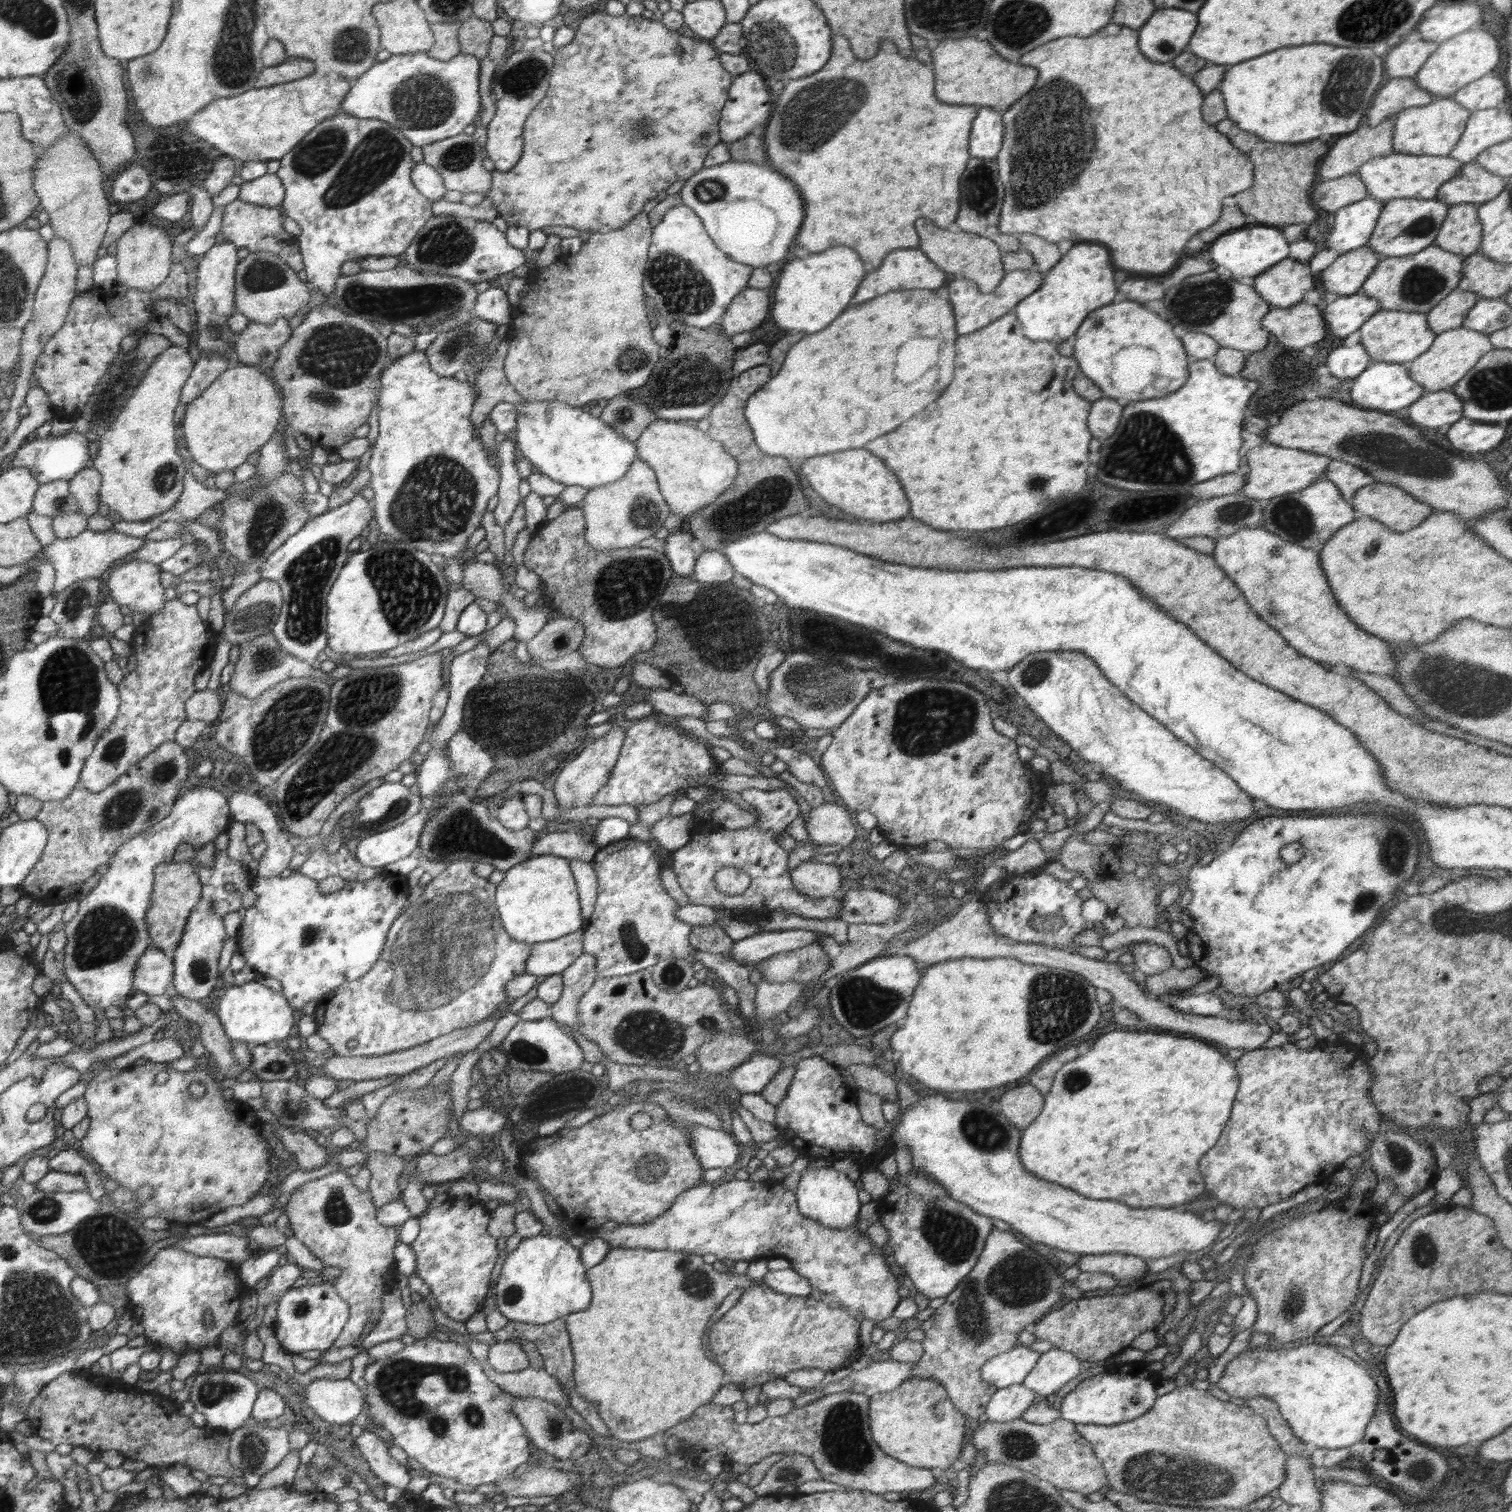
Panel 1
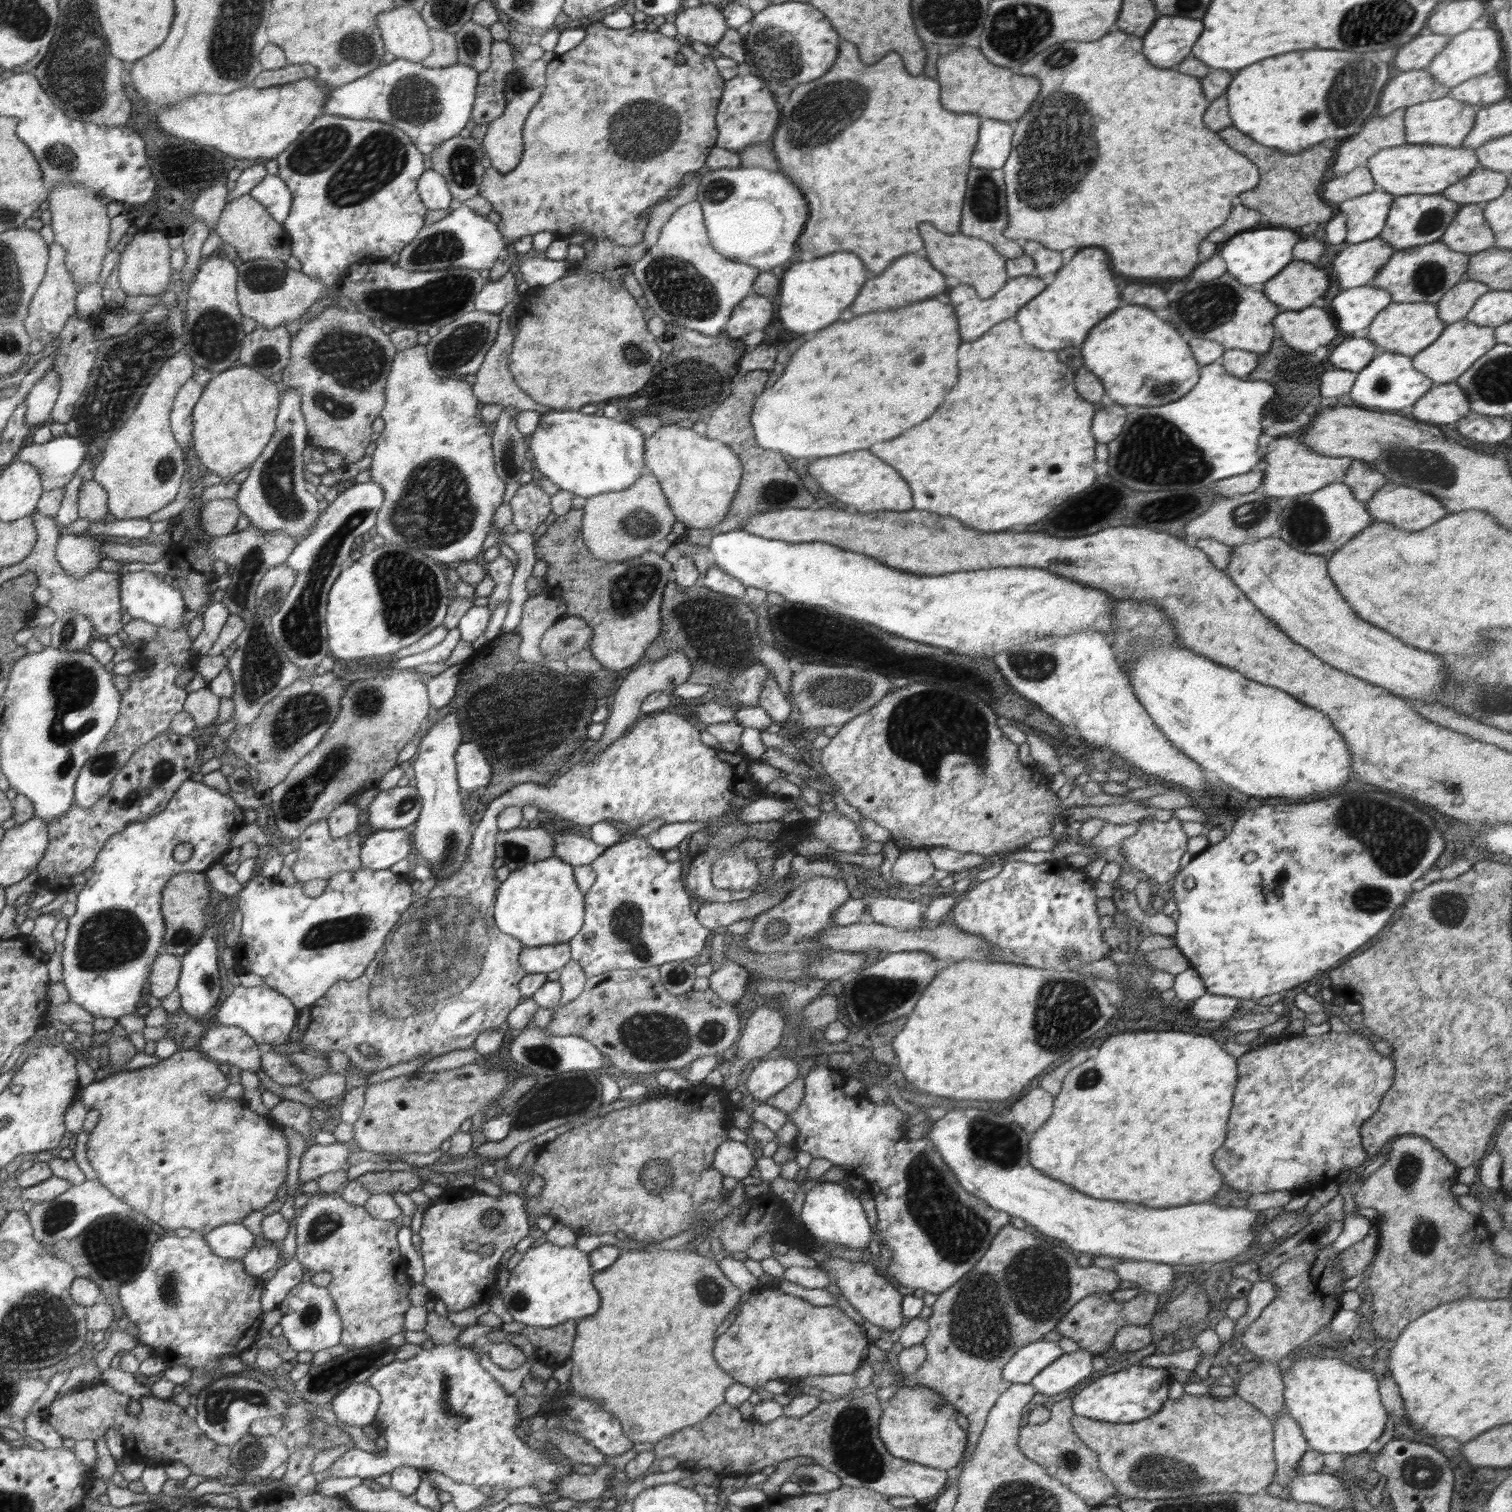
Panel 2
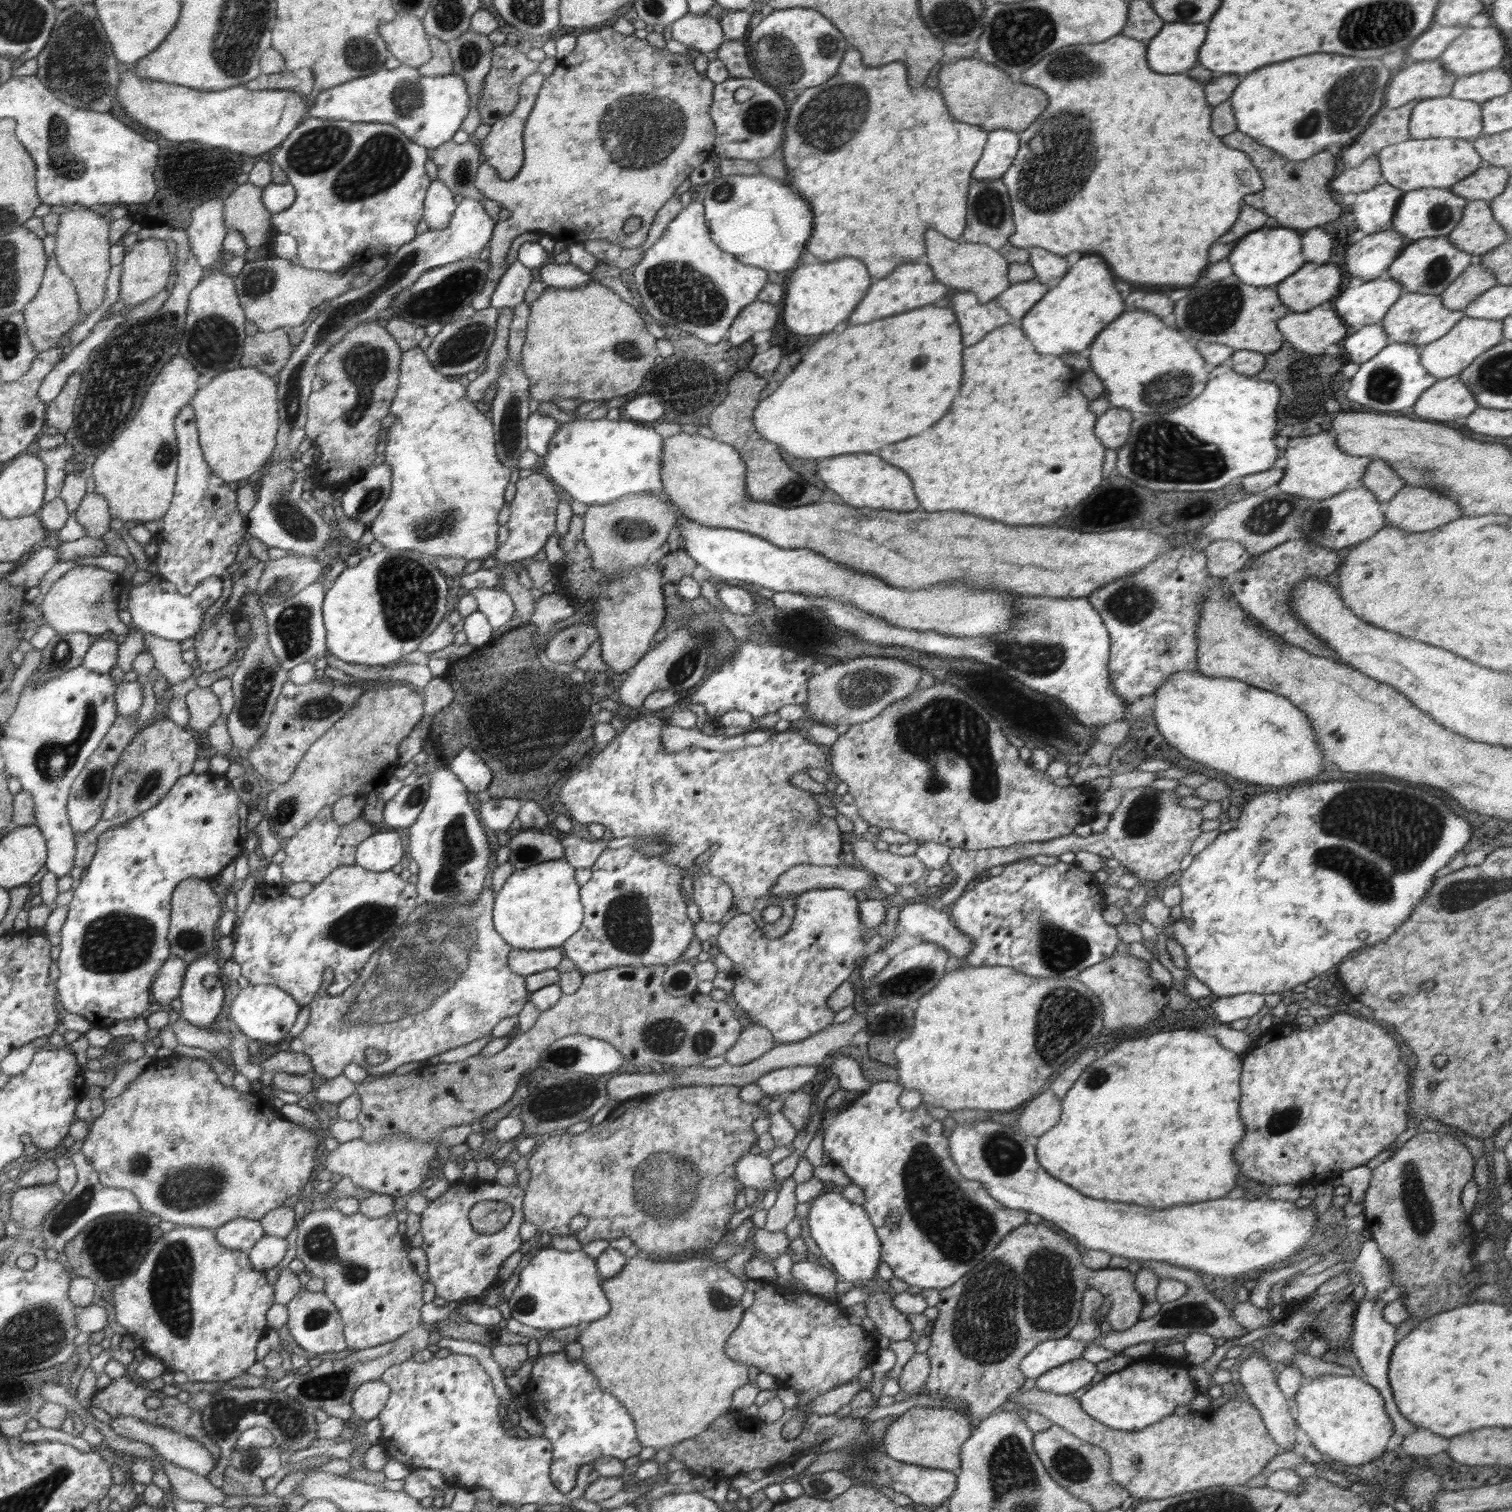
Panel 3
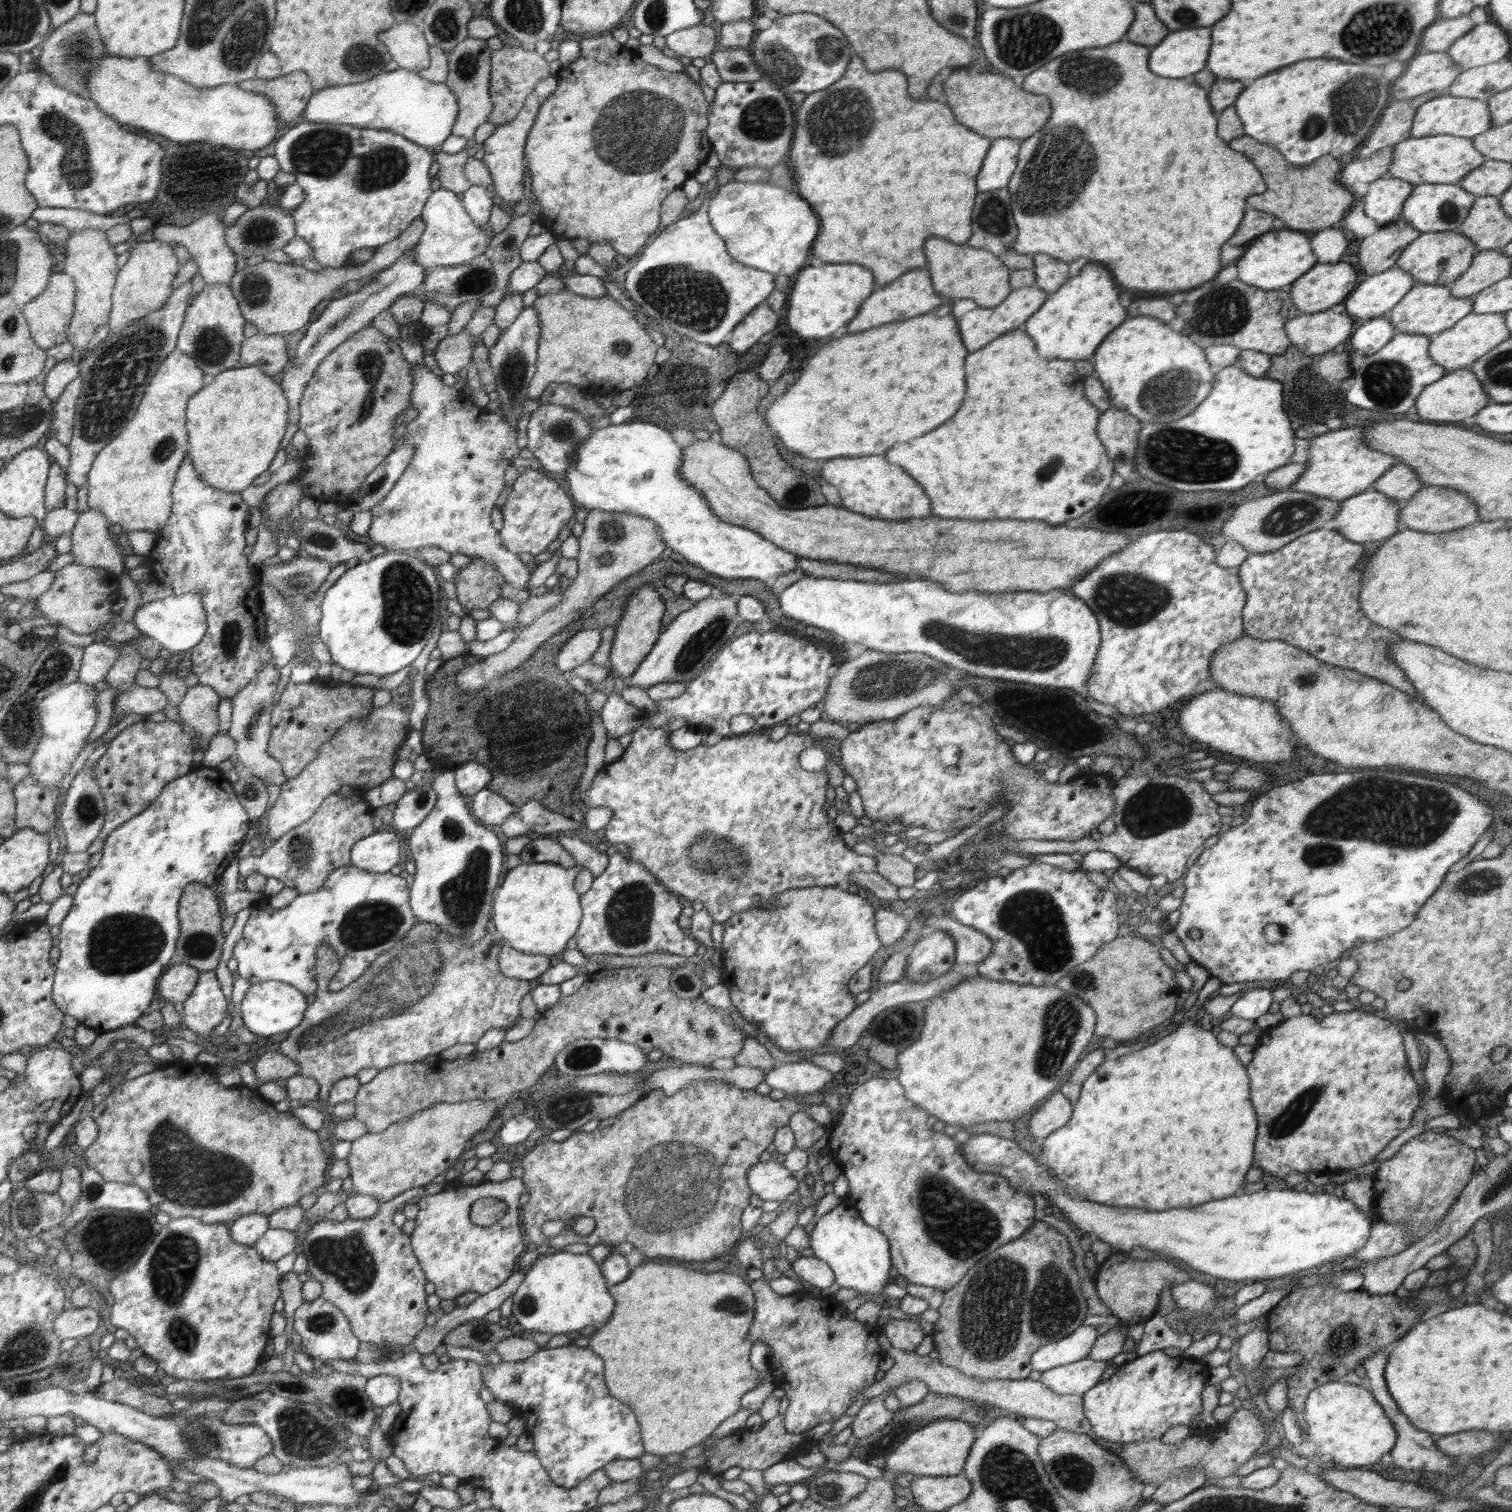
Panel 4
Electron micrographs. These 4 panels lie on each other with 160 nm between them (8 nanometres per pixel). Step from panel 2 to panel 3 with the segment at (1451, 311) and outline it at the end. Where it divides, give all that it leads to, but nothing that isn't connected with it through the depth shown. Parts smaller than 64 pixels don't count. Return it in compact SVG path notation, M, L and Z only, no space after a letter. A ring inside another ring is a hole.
M1475 259L1441 294L1446 308L1464 310L1477 296L1496 285L1496 277Z

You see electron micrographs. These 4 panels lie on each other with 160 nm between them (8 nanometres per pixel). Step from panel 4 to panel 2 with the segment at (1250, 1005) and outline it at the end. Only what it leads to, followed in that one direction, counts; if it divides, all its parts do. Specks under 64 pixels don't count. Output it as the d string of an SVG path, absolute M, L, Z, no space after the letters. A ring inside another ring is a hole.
M1208 992L1193 1001L1192 1014L1202 1022L1221 1023L1235 1016L1241 999L1233 996L1213 995Z

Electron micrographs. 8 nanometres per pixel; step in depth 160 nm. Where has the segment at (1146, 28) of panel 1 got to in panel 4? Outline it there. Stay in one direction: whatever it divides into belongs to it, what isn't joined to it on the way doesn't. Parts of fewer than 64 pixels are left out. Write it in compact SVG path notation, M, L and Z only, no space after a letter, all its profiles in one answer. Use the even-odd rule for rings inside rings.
M1190 28L1170 32L1156 46L1149 56L1149 69L1165 79L1182 79L1206 68L1210 52L1210 30Z

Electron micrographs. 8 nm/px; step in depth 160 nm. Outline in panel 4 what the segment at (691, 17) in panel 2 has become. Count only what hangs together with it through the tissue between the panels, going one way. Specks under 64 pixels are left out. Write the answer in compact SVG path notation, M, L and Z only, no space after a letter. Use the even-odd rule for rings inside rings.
M704 23L666 35L665 40L668 53L690 58L698 58L698 56L708 58L708 54L714 53L714 50L717 49L716 44L719 44L719 38L716 38L714 28Z

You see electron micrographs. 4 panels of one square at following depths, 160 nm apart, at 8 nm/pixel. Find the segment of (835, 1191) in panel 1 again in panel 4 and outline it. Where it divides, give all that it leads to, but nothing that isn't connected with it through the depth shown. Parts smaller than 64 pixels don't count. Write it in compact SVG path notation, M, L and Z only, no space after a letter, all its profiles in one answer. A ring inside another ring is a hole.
M840 1203L818 1219L810 1237L813 1256L828 1263L835 1274L836 1284L853 1288L863 1297L877 1301L884 1298L883 1289L893 1265L891 1252L888 1252L889 1240L880 1229L868 1225L856 1208Z

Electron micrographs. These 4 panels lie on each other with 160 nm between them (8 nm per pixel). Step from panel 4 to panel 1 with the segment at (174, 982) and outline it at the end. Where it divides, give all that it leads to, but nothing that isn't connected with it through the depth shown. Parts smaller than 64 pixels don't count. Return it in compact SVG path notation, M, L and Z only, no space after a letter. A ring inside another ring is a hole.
M152 946L152 952L140 964L140 972L136 972L136 990L147 995L164 994L172 987L174 975L174 958Z

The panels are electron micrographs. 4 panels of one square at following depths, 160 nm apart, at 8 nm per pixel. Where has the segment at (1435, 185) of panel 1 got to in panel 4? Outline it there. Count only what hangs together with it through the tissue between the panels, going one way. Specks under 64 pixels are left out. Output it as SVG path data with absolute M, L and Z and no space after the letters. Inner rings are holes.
M1446 134L1428 135L1422 138L1411 137L1393 146L1392 160L1385 176L1406 180L1412 187L1422 183L1458 184L1461 178L1478 168L1485 160L1485 156L1474 148L1472 139Z

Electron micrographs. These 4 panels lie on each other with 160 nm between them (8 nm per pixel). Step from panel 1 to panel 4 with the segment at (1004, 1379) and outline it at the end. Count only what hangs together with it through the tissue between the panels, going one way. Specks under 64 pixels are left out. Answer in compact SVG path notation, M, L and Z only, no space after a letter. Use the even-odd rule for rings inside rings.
M1081 1325L1063 1340L1044 1344L1034 1351L1030 1365L1033 1371L1044 1373L1052 1368L1083 1360L1089 1356L1099 1336L1096 1327Z

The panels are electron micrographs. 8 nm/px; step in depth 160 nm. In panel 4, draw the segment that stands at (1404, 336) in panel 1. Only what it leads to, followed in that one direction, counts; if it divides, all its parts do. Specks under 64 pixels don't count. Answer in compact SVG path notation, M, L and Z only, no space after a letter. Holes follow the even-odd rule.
M1416 284L1403 297L1402 300L1387 316L1394 325L1396 333L1423 334L1431 338L1440 332L1452 328L1460 319L1468 313L1472 313L1473 298L1451 295L1448 286L1436 284Z

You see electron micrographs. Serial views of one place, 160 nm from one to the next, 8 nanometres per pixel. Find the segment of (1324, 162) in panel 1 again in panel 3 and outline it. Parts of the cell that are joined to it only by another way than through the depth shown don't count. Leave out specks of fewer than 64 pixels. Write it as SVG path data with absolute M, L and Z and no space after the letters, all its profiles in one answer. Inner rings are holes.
M1409 102L1400 108L1380 107L1364 132L1349 147L1343 148L1343 167L1354 168L1389 145L1410 139L1409 120L1414 107L1415 102Z

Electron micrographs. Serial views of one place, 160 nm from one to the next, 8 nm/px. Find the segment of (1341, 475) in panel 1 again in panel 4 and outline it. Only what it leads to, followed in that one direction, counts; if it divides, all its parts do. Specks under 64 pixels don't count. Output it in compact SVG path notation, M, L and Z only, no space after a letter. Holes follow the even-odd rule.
M1402 462L1393 464L1384 476L1380 476L1371 489L1375 489L1392 500L1407 501L1416 492L1427 486L1416 477L1415 470Z

